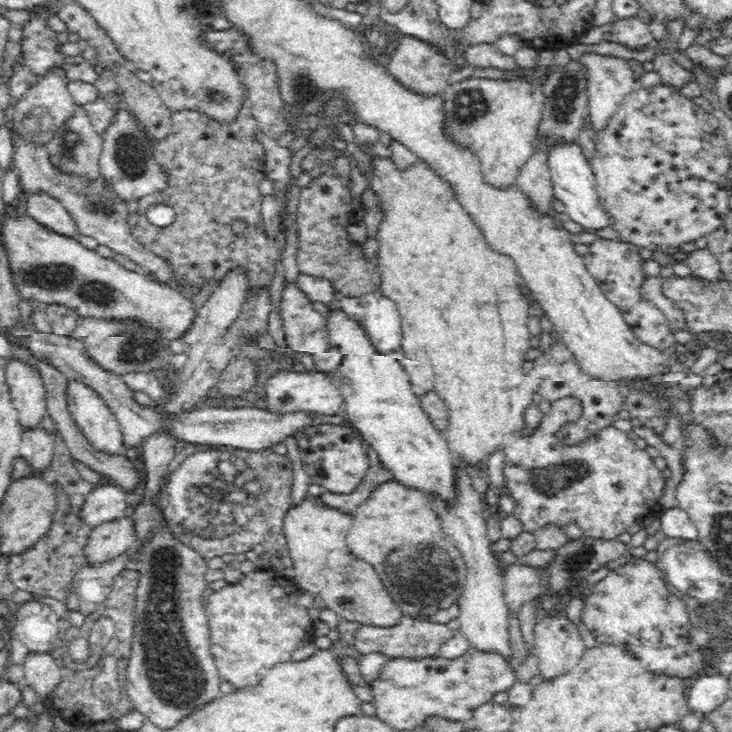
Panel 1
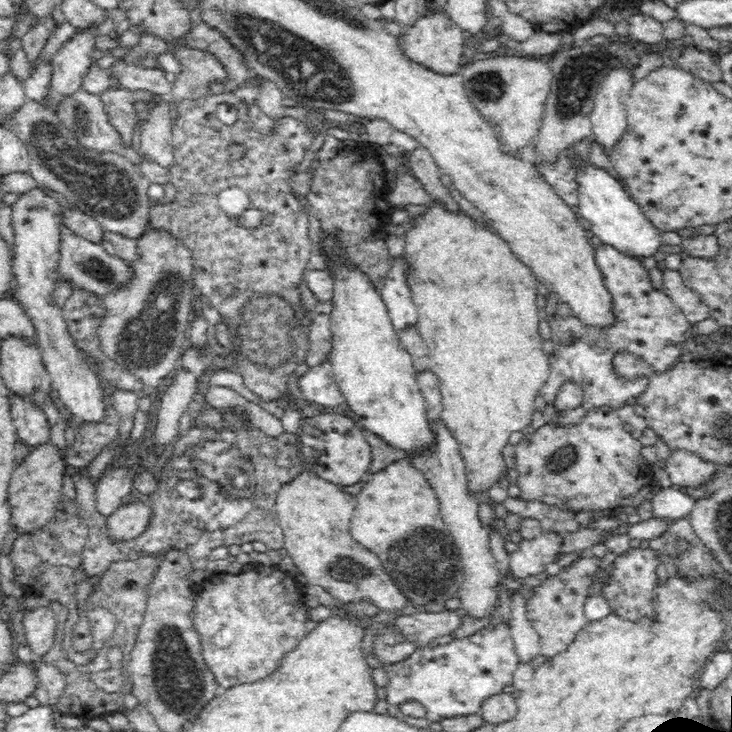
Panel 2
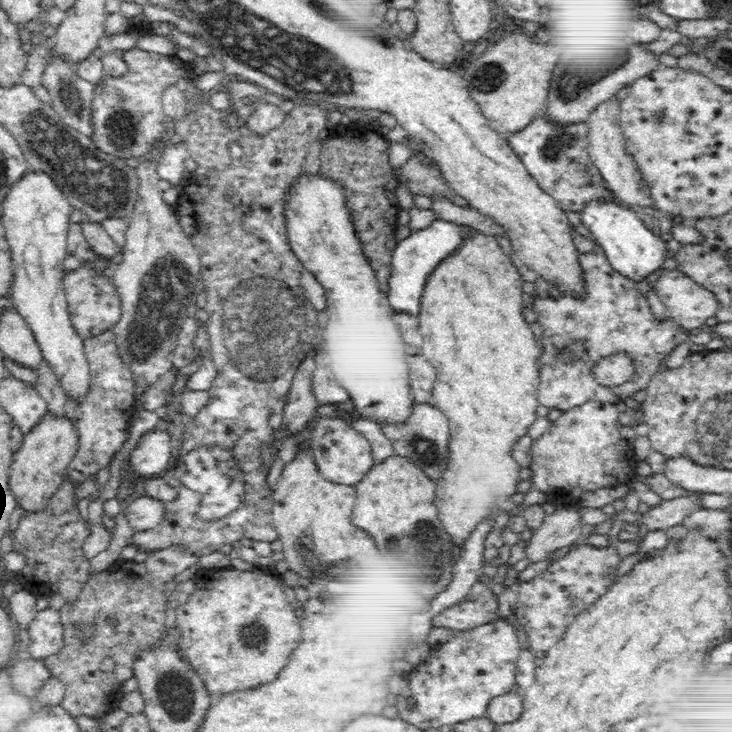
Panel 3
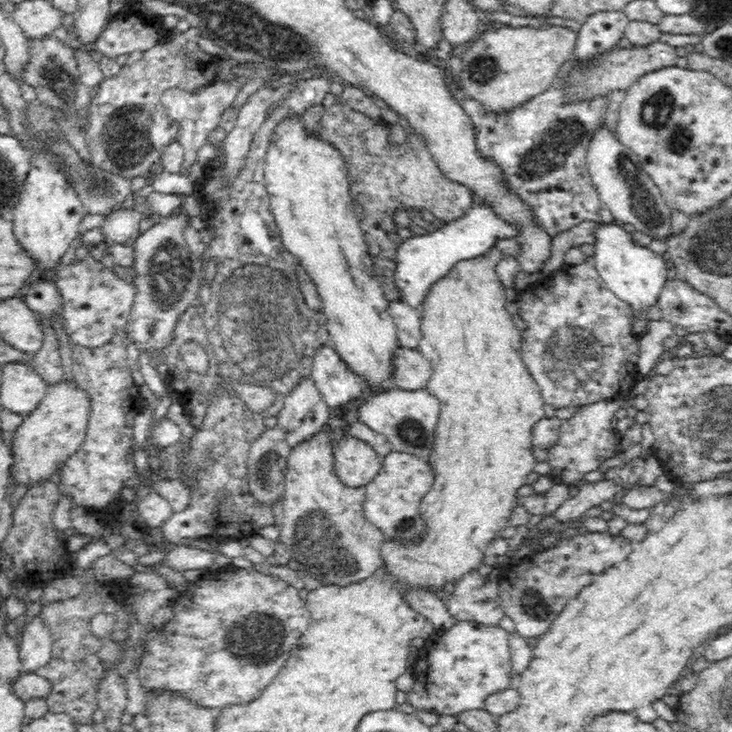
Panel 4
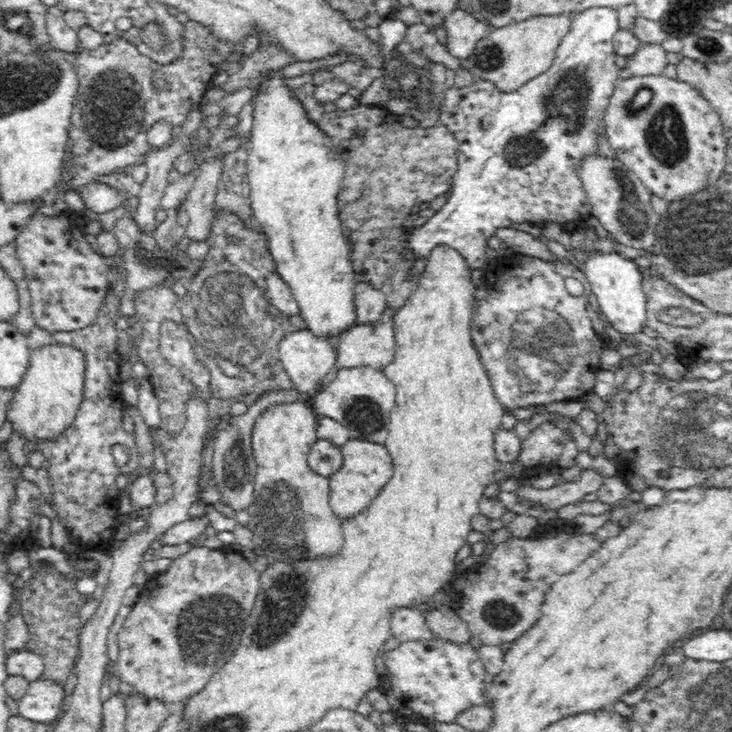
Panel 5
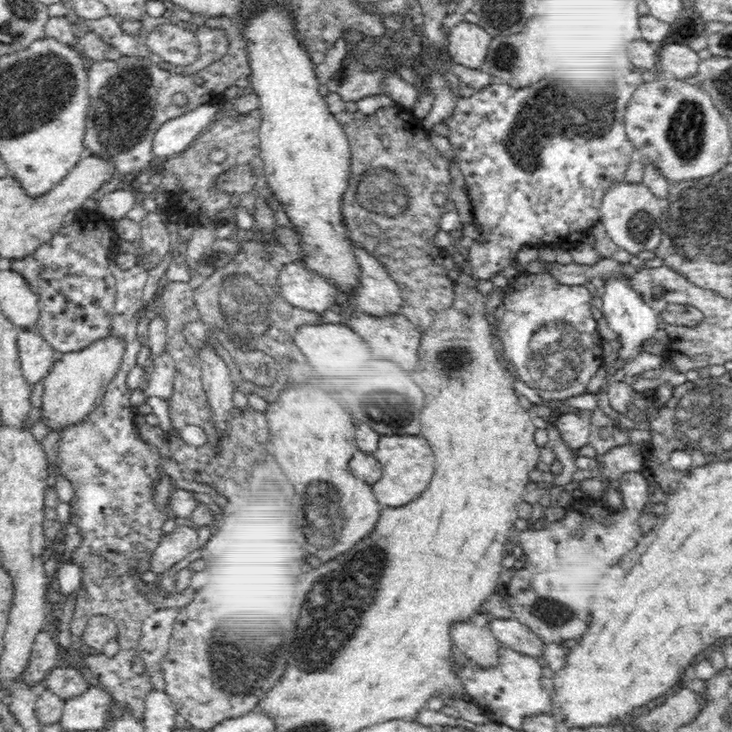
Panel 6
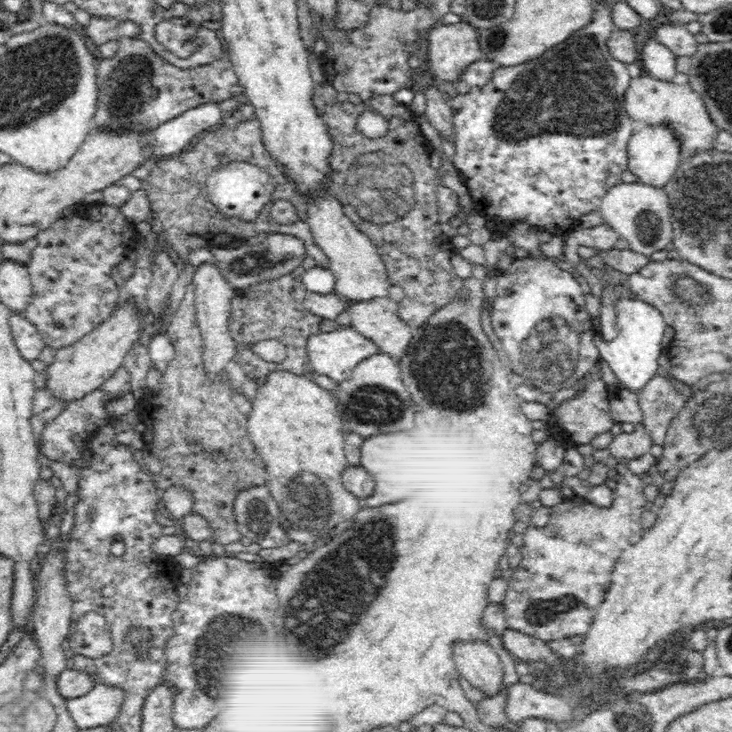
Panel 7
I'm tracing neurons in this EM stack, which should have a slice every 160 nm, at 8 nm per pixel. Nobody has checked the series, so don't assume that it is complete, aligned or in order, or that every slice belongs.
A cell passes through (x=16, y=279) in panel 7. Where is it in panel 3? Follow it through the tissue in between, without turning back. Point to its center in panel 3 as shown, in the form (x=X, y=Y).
(x=14, y=338)

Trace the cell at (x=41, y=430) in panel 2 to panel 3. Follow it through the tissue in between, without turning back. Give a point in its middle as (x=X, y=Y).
(x=22, y=403)

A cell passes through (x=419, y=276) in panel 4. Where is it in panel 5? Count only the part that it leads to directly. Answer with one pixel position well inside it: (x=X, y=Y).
(x=520, y=152)

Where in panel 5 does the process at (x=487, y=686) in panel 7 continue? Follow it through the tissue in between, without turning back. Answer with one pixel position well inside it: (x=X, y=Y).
(x=407, y=624)

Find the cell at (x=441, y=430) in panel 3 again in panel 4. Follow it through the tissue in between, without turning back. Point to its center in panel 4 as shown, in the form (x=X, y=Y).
(x=410, y=420)

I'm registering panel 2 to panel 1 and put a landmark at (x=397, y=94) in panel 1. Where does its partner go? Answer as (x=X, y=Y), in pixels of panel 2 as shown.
(x=412, y=86)

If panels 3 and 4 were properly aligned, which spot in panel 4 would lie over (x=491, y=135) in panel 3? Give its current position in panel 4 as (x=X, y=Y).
(x=485, y=138)

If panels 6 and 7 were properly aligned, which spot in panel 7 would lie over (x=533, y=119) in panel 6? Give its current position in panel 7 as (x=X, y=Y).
(x=526, y=109)

